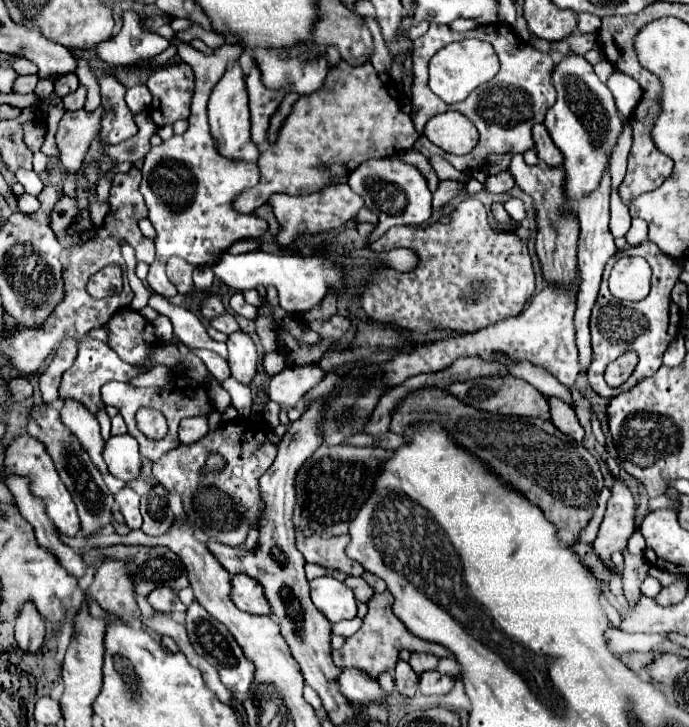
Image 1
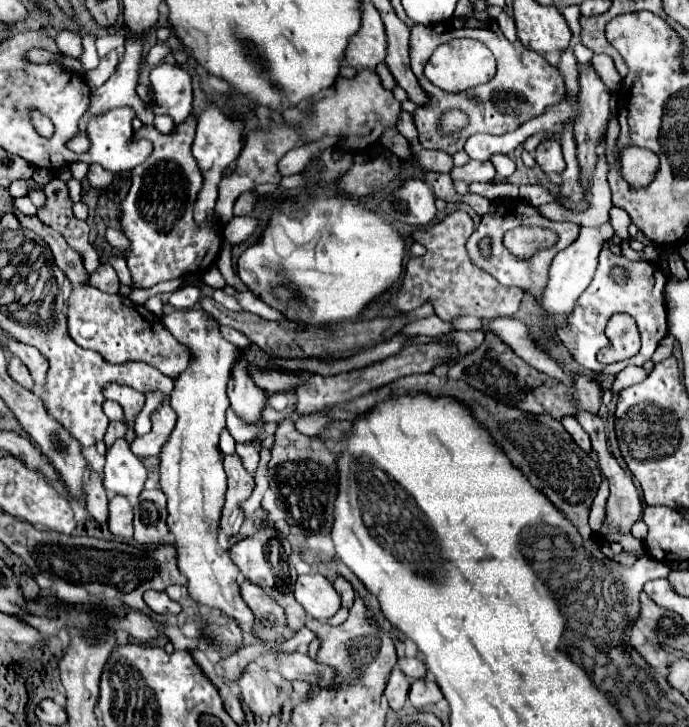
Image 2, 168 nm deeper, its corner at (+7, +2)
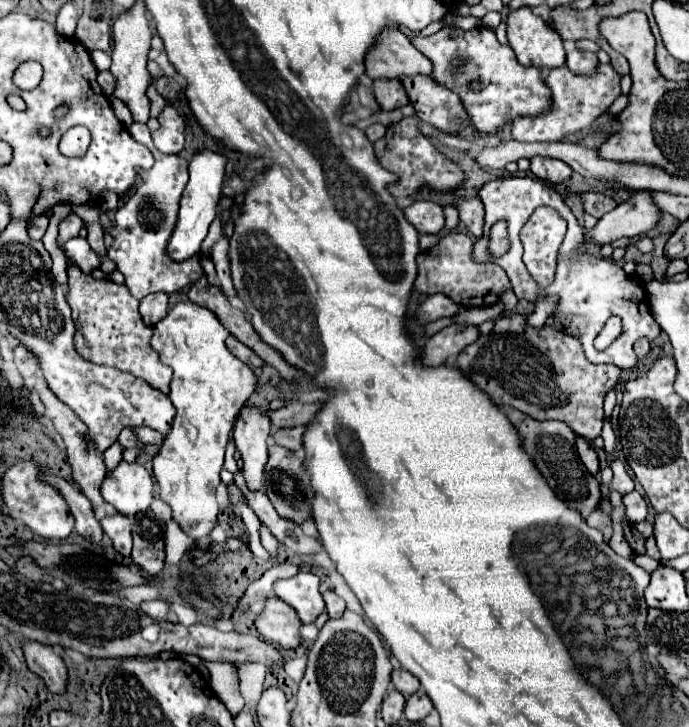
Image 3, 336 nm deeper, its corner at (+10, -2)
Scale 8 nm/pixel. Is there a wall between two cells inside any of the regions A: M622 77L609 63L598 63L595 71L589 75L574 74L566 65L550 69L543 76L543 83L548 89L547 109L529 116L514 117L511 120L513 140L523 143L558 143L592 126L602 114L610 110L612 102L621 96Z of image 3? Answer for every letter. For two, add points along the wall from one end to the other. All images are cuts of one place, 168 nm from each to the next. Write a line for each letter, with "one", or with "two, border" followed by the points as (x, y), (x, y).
A: one

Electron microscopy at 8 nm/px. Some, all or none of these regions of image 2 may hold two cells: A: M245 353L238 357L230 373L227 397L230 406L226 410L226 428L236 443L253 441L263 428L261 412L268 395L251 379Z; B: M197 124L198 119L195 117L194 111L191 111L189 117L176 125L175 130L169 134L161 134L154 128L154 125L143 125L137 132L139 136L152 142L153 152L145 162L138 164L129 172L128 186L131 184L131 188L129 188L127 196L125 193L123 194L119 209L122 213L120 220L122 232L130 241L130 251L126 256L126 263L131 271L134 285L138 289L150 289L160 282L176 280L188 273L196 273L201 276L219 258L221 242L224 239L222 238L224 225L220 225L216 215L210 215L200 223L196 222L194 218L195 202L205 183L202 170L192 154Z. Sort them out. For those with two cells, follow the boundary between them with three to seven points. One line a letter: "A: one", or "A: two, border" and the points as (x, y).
A: two, border (230, 405), (245, 421), (254, 422), (260, 419)
B: one

